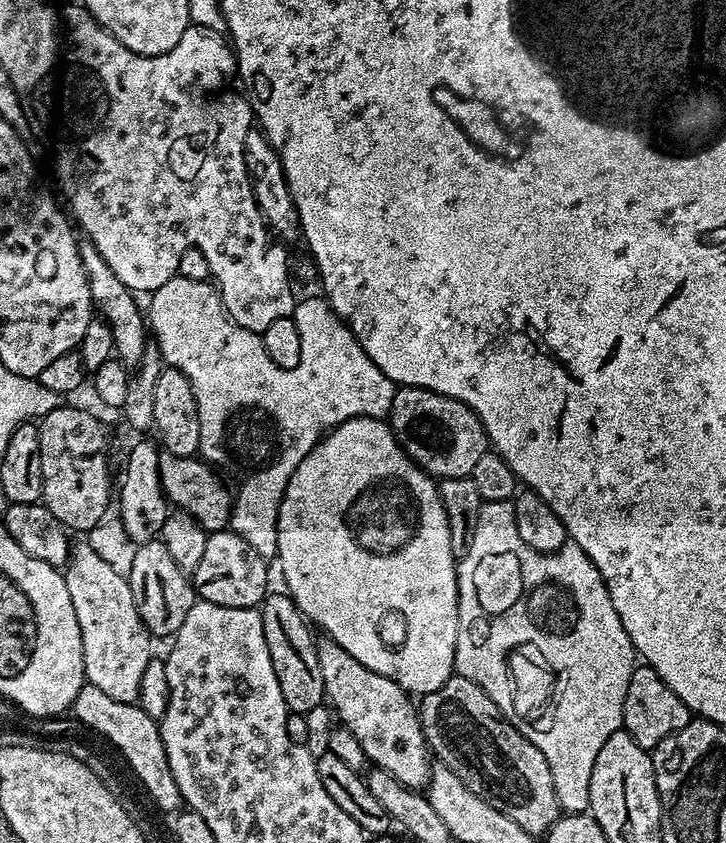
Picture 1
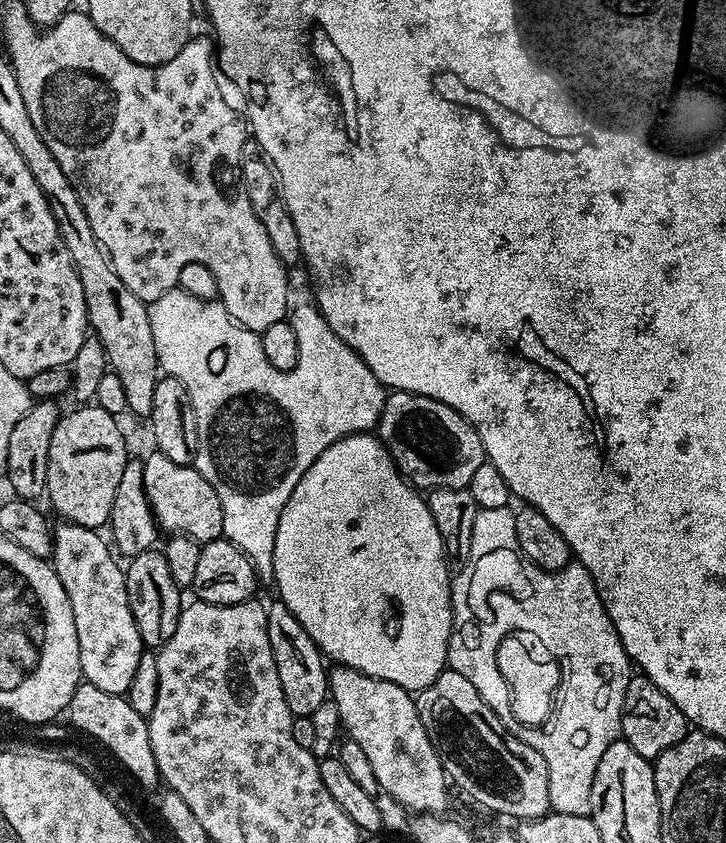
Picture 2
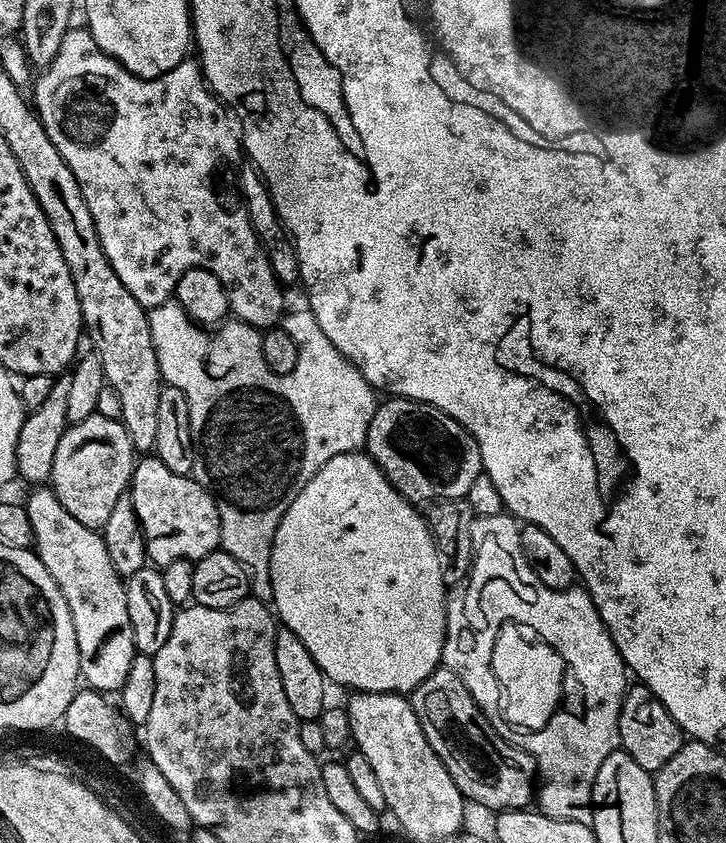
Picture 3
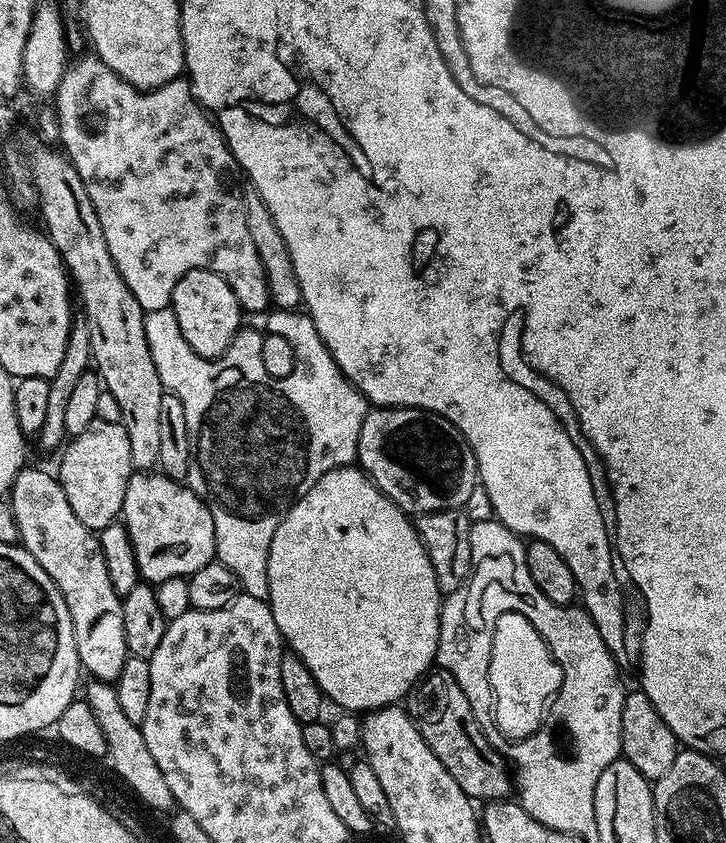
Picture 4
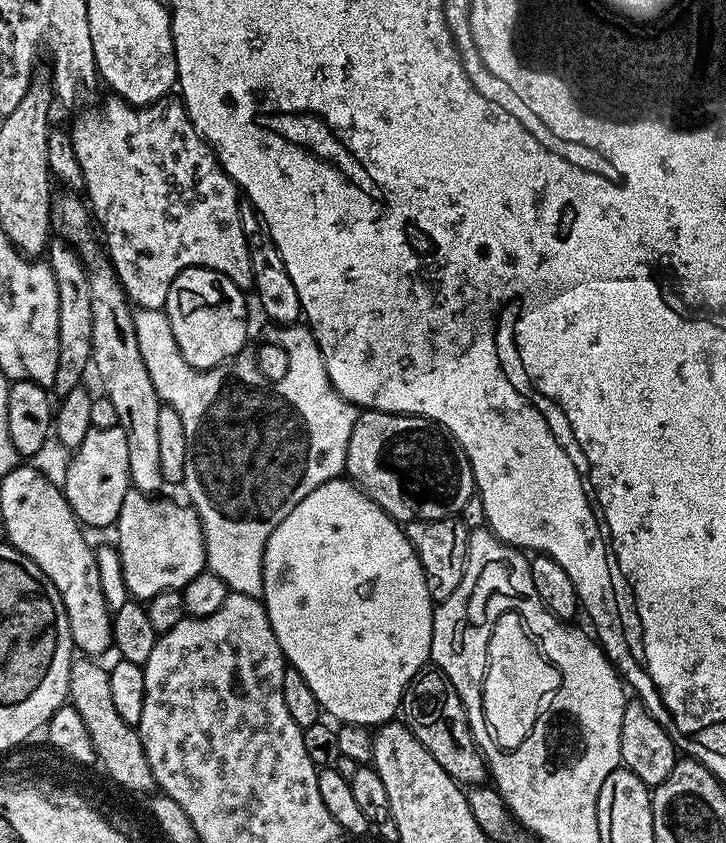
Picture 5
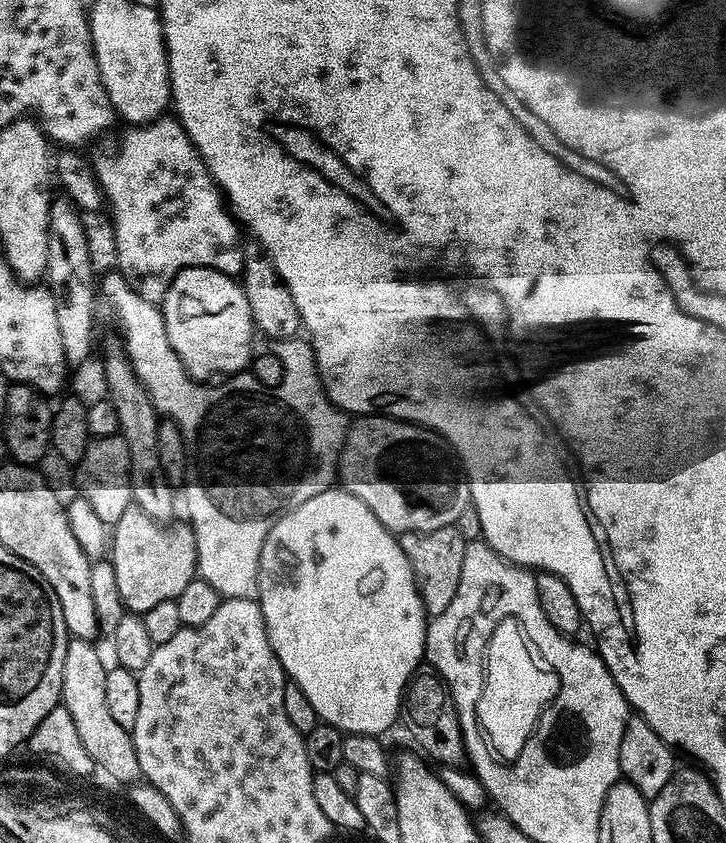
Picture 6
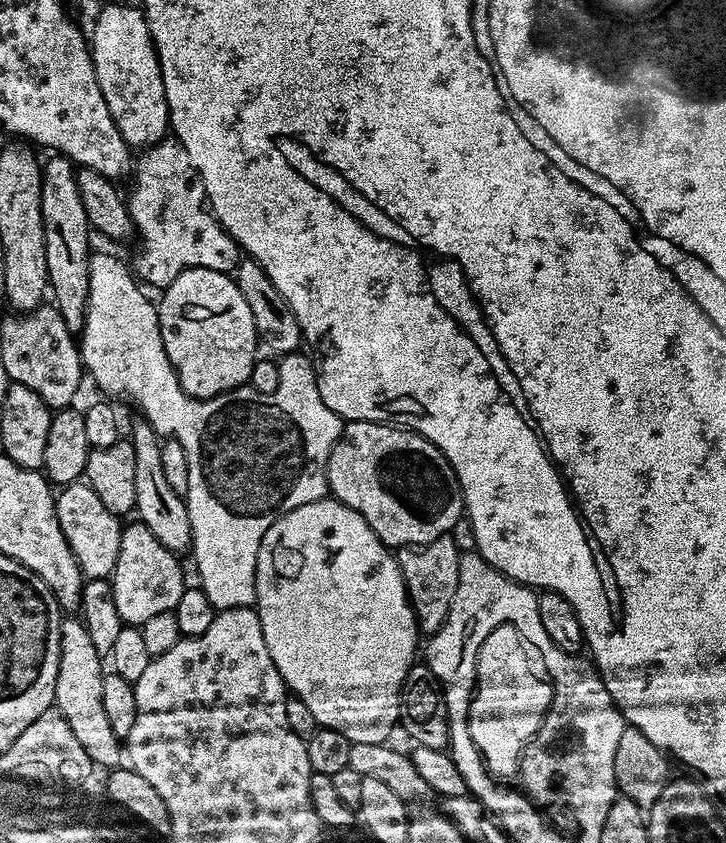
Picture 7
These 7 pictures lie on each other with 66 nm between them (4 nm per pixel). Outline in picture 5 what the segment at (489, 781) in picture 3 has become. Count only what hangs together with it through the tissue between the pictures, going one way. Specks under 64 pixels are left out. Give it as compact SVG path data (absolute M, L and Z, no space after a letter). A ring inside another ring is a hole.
M422 670L415 680L408 685L400 699L399 715L402 722L434 754L434 762L450 774L461 786L480 786L489 779L488 761L476 744L474 734L470 730L470 722L466 710L462 706L462 698L458 698L458 690L443 672L439 670Z

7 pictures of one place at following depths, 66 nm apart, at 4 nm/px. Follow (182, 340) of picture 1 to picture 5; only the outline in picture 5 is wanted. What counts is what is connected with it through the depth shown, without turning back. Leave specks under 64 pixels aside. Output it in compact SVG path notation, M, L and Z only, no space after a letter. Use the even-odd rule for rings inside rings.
M142 308L135 317L138 350L142 350L142 362L146 362L150 382L154 382L154 390L161 401L178 410L178 418L182 418L182 427L186 429L188 471L182 488L188 491L187 499L200 515L207 571L214 573L229 592L263 597L264 547L270 534L274 534L278 522L282 522L310 490L318 490L318 486L337 479L345 471L346 450L350 446L358 409L332 388L324 356L307 325L264 323L259 341L282 346L289 359L285 377L273 386L262 378L251 351L242 351L217 368L195 368L182 358L164 311Z

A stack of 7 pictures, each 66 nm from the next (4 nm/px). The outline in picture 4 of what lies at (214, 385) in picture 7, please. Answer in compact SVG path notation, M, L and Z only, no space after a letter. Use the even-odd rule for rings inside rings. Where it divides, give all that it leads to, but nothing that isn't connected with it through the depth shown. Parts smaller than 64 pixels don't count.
M192 268L178 278L172 291L170 307L174 318L178 318L178 330L182 334L182 338L186 338L190 350L194 350L196 356L207 360L215 360L217 356L226 351L229 342L236 337L236 333L242 327L242 321L240 321L242 309L238 298L234 298L234 290L230 290L228 283L208 268Z

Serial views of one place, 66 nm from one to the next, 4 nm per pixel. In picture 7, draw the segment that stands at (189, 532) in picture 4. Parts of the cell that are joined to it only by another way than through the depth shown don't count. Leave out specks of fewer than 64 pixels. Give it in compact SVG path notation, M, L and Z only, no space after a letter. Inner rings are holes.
M125 523L121 534L116 566L111 572L112 597L118 606L121 621L128 626L139 626L154 614L166 614L178 606L186 587L184 572L180 569L181 557L166 550L145 524Z

